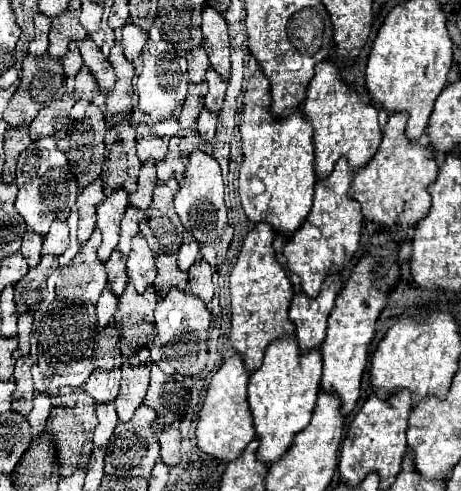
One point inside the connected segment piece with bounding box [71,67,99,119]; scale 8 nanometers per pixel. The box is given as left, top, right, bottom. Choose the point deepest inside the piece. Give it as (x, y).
(85, 89)

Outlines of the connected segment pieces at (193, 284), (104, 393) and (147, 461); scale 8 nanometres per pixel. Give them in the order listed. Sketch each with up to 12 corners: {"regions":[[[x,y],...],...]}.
{"regions":[[[205,259],[189,267],[189,289],[213,299],[211,267]],[[119,367],[91,373],[85,391],[97,401],[113,401],[119,393]],[[139,405],[119,423],[105,473],[151,475],[159,459],[155,411]]]}

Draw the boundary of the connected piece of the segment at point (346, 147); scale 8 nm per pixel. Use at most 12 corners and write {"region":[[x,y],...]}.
{"region":[[329,61],[317,63],[303,115],[315,175],[339,157],[363,169],[381,131]]}

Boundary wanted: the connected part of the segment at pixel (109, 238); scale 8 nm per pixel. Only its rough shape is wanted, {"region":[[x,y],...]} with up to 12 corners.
{"region":[[117,189],[97,205],[97,227],[103,233],[101,261],[119,243],[119,225],[129,195]]}

